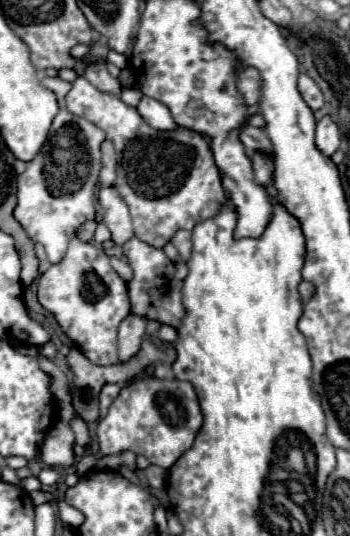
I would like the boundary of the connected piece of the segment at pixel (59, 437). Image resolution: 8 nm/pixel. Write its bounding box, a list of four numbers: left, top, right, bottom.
[39,420,75,468]

